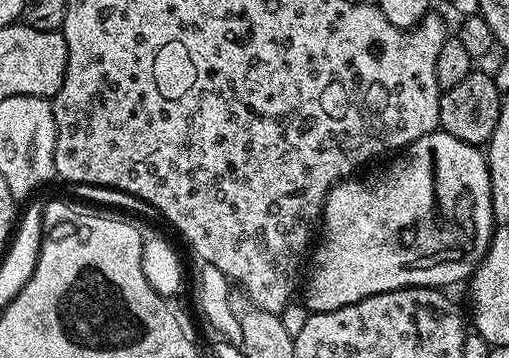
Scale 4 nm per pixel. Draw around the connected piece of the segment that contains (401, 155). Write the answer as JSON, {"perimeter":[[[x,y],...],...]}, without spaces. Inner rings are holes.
{"perimeter":[[[434,131],[415,139],[404,150],[398,152],[392,158],[386,169],[381,169],[378,173],[373,173],[370,177],[365,175],[354,175],[346,177],[344,181],[333,186],[333,190],[325,197],[325,205],[321,209],[321,219],[319,222],[319,240],[311,253],[311,264],[307,269],[309,282],[304,282],[305,305],[309,313],[326,313],[327,311],[339,311],[339,307],[347,307],[351,303],[359,303],[368,297],[374,297],[387,291],[396,289],[416,289],[418,287],[449,287],[445,285],[457,285],[468,282],[477,266],[485,257],[485,252],[489,249],[489,240],[493,238],[493,192],[491,191],[491,179],[489,178],[489,162],[486,154],[476,145],[468,145],[455,135],[444,131]]]}

